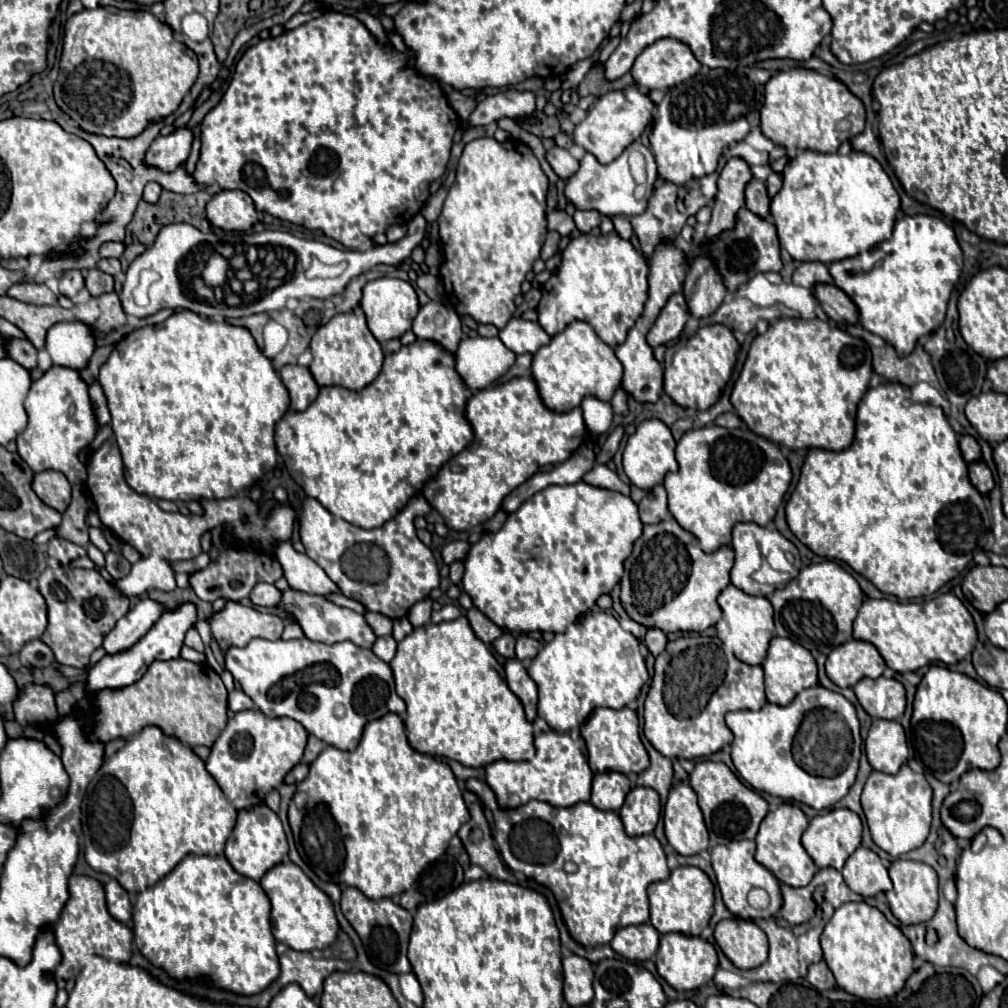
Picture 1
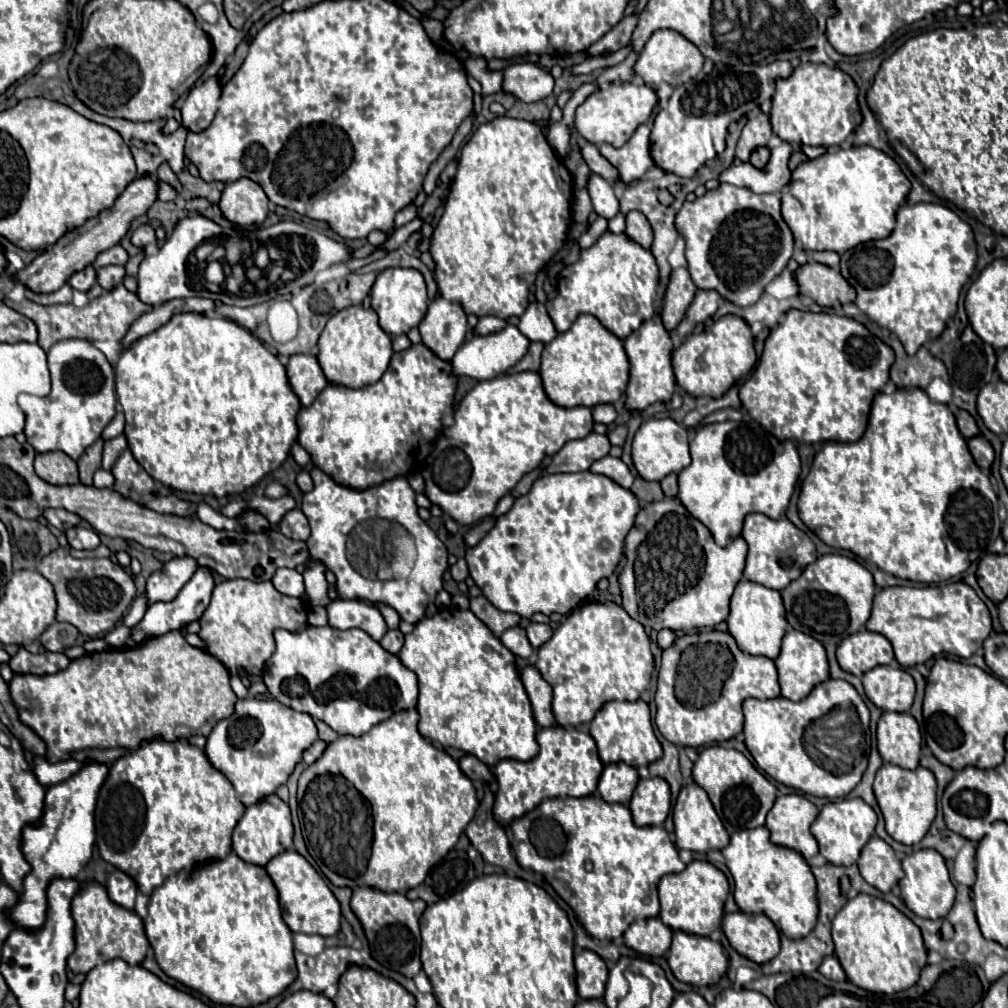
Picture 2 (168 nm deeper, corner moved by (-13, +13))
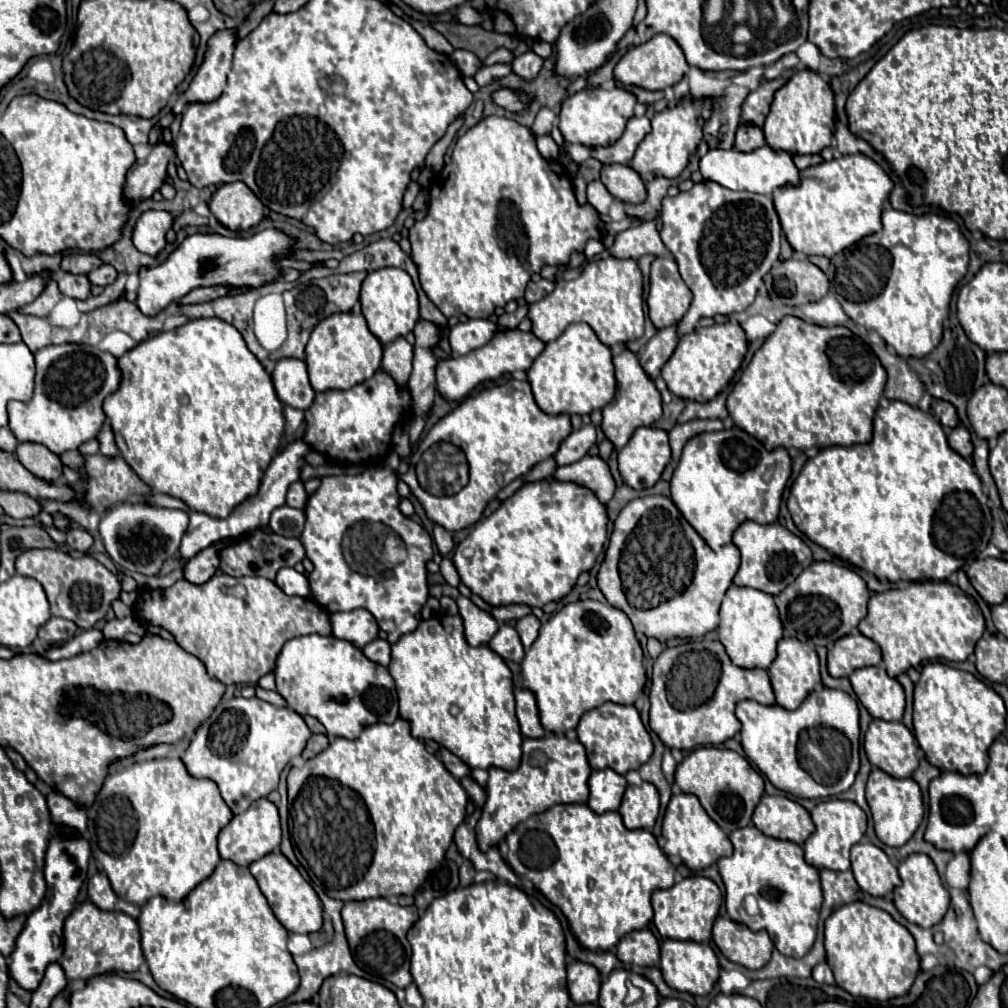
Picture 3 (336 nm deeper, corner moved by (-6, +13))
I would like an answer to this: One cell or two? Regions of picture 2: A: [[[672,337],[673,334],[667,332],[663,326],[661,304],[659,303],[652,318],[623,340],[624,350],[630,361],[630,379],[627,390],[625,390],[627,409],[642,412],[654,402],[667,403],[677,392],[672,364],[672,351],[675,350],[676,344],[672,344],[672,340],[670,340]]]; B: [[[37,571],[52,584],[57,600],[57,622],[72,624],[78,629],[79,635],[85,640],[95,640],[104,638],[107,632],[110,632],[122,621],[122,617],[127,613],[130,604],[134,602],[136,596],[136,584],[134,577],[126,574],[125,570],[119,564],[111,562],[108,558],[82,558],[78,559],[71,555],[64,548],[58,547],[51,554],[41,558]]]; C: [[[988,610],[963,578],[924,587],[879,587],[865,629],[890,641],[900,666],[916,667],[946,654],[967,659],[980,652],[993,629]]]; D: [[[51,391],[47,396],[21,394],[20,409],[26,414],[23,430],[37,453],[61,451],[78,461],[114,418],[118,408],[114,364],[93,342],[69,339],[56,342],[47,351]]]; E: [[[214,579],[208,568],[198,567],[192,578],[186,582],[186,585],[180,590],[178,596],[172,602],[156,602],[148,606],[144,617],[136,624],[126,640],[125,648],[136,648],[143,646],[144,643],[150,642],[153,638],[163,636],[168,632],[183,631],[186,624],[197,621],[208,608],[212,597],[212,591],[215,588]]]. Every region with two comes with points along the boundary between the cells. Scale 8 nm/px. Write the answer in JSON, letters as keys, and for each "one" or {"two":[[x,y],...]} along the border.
{"A":"one","B":"one","C":"one","D":"one","E":"one"}

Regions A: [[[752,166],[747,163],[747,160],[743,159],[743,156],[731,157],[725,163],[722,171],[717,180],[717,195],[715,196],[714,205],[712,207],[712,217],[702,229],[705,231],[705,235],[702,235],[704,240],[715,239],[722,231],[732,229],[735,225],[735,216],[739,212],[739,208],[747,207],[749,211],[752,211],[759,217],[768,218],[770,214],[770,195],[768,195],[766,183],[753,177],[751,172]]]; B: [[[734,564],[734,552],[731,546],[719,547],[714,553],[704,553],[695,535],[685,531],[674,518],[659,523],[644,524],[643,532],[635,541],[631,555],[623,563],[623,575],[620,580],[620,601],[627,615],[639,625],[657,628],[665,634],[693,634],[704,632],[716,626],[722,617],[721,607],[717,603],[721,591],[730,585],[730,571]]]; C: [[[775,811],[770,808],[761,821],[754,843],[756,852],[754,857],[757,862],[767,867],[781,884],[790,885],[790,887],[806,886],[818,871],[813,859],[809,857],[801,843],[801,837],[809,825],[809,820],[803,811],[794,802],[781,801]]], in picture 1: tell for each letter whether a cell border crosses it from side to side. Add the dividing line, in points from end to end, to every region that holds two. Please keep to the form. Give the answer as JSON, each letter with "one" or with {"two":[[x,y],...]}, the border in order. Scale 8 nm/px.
{"A":{"two":[[752,176],[744,187],[744,205]]},"B":"one","C":"one"}

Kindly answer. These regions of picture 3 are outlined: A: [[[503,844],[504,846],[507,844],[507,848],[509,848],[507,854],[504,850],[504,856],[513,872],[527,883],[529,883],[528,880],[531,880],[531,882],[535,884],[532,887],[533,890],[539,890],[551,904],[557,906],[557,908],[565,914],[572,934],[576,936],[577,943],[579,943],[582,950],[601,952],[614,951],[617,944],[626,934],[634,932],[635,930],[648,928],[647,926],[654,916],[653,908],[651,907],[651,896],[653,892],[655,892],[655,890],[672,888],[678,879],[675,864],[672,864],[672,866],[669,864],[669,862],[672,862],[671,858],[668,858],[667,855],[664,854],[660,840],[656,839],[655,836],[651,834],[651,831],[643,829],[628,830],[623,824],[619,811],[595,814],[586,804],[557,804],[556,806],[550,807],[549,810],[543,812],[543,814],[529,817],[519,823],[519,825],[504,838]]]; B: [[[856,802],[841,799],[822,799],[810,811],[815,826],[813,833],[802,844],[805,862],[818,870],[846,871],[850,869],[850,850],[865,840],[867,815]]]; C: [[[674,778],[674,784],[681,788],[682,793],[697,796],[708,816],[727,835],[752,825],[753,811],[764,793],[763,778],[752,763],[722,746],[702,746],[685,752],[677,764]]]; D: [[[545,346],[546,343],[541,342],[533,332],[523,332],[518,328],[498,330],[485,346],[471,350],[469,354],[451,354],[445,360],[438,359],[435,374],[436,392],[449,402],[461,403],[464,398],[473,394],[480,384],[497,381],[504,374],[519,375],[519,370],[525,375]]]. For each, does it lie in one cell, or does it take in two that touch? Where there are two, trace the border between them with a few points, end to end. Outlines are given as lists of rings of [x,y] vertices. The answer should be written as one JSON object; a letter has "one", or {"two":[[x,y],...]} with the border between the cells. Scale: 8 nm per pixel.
{"A":"one","B":"one","C":"one","D":"one"}

